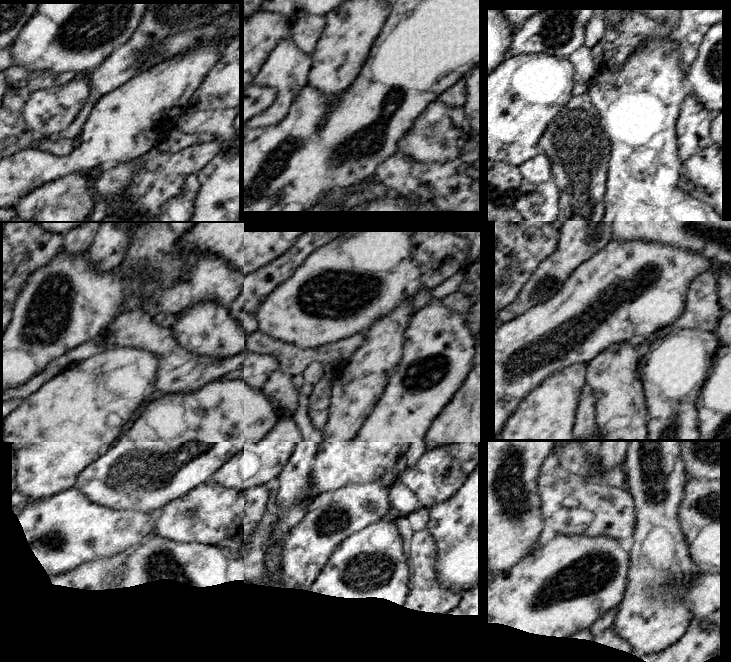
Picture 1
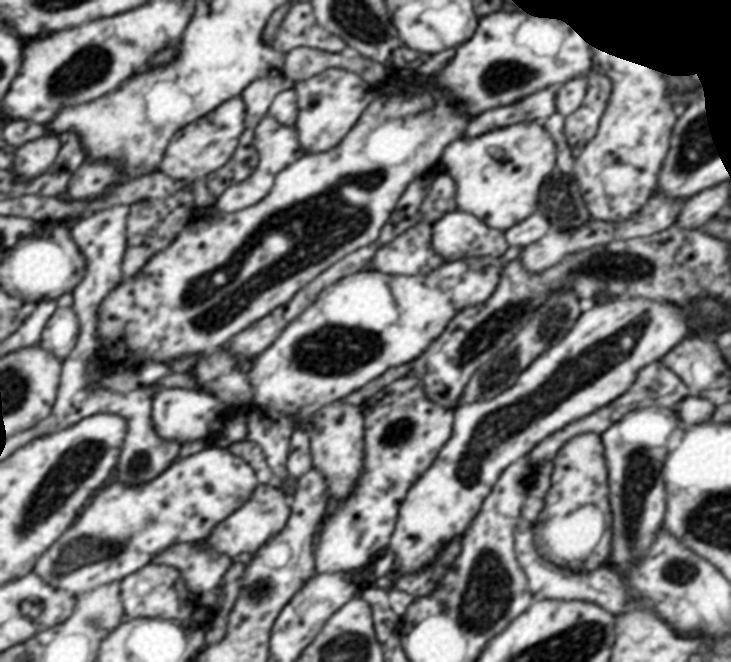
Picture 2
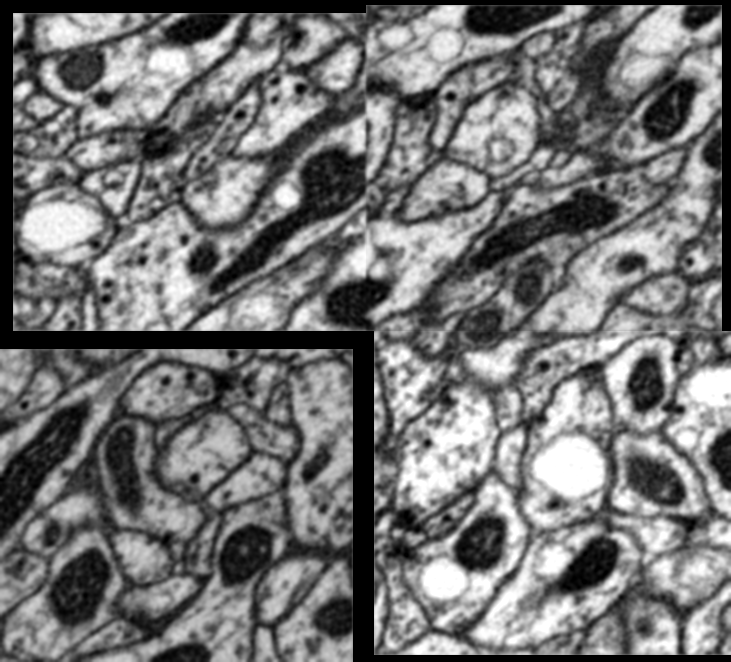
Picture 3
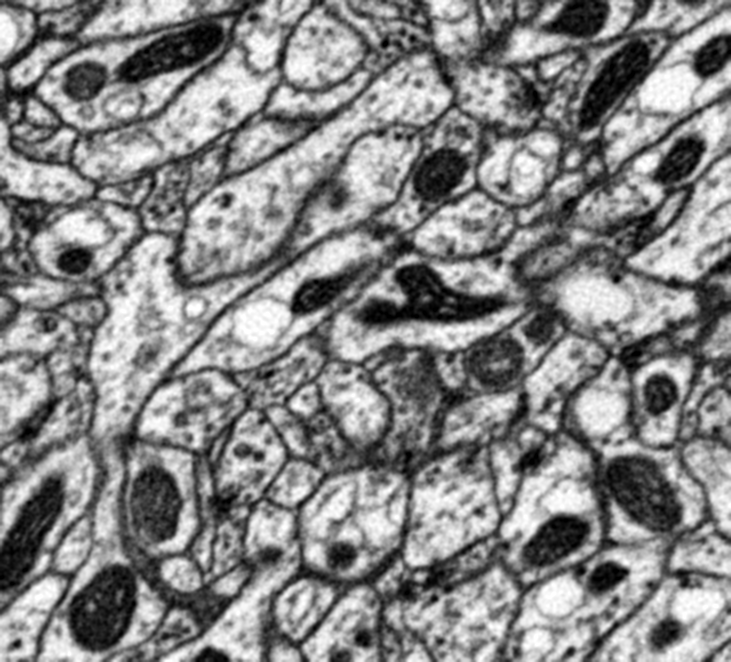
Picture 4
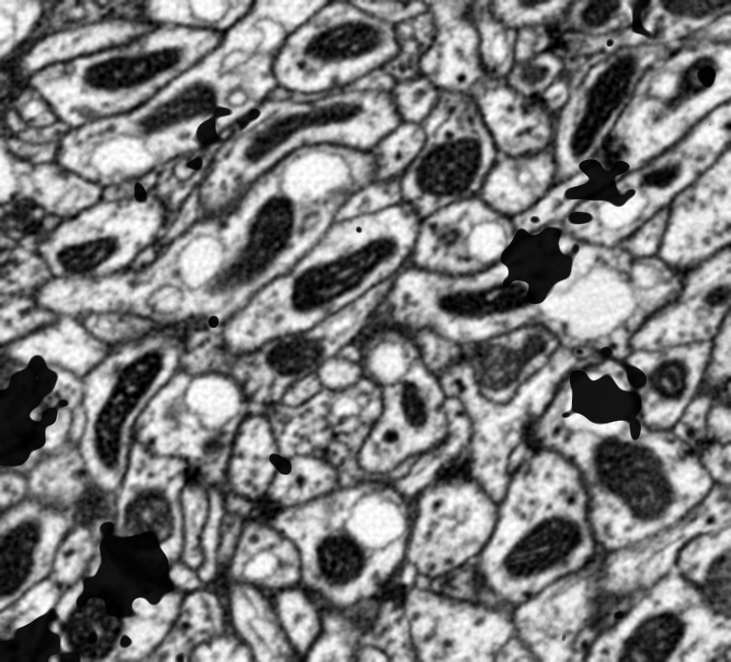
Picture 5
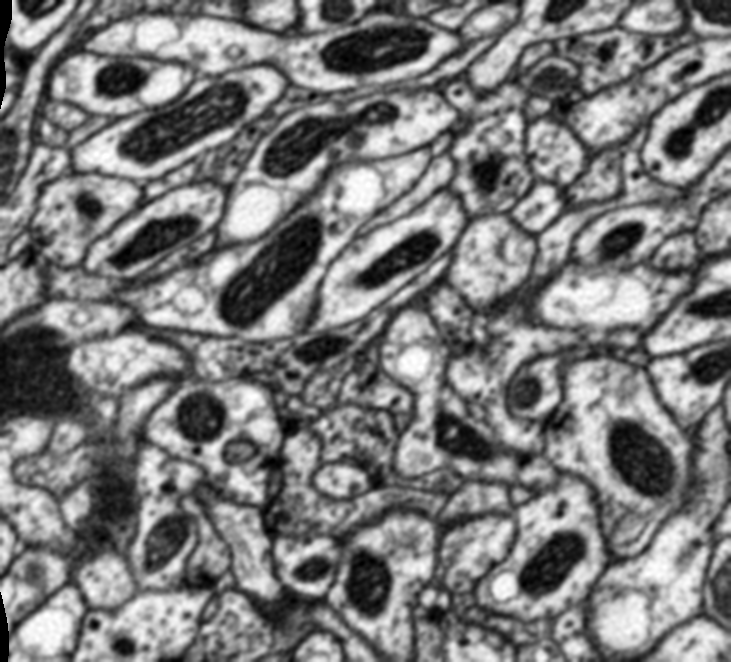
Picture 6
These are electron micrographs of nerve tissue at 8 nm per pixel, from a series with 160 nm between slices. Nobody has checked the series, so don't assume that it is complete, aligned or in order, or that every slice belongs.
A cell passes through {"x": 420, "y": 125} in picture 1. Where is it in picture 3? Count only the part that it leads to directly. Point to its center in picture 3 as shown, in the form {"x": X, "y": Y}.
{"x": 461, "y": 87}

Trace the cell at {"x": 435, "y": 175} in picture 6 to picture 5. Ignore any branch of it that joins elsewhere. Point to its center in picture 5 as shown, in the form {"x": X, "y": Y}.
{"x": 374, "y": 197}

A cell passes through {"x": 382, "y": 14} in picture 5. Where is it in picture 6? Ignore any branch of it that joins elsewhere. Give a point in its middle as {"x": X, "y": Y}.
{"x": 449, "y": 17}

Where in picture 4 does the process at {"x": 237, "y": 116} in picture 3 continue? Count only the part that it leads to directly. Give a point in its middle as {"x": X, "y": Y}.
{"x": 206, "y": 171}

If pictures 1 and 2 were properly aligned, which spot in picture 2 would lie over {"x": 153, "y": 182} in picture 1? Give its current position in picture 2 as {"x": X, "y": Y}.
{"x": 127, "y": 246}

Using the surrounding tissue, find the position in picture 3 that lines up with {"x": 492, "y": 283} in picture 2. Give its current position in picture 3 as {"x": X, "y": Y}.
{"x": 476, "y": 228}

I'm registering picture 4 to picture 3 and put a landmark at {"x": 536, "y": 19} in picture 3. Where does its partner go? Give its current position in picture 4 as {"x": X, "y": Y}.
{"x": 561, "y": 41}

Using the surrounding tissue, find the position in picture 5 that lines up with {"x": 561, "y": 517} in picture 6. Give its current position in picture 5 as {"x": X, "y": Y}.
{"x": 534, "y": 510}

